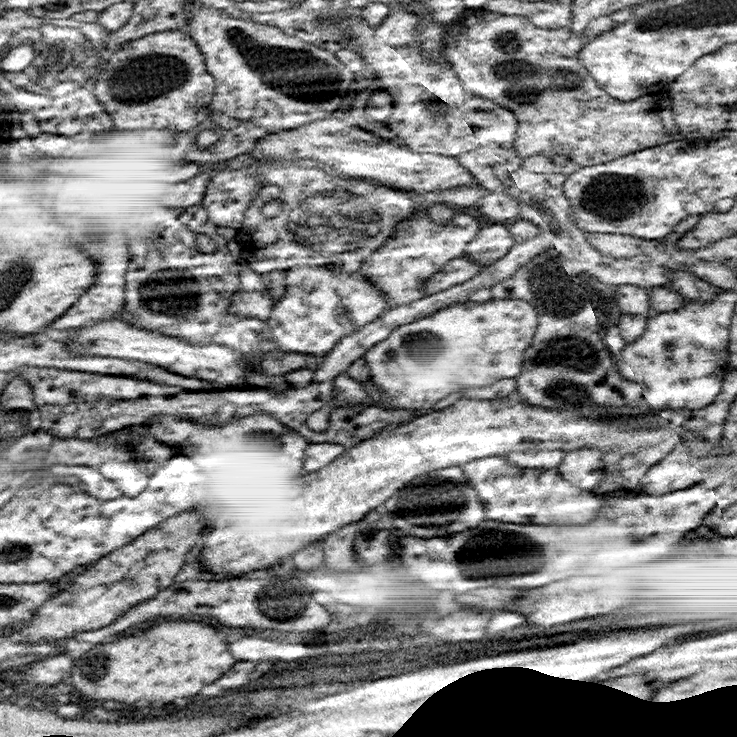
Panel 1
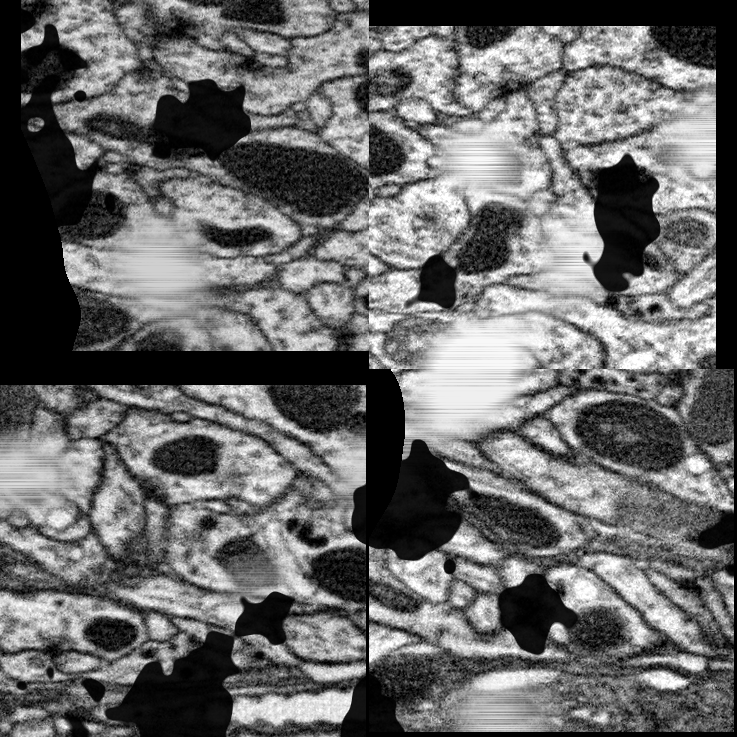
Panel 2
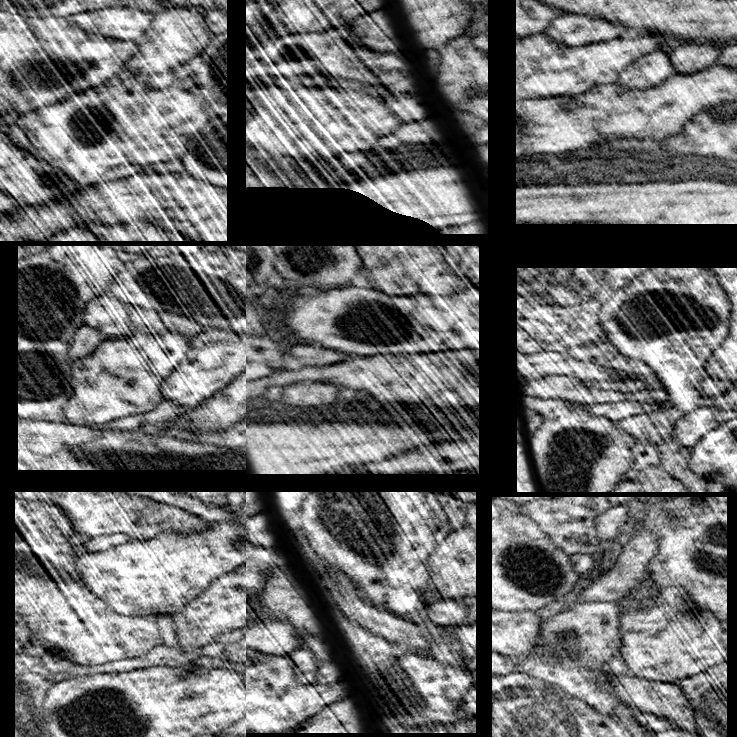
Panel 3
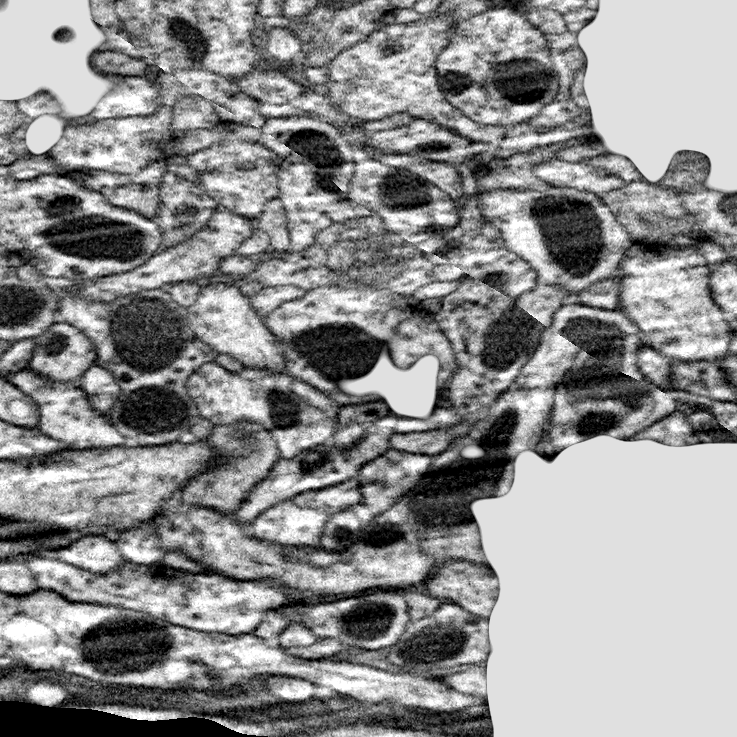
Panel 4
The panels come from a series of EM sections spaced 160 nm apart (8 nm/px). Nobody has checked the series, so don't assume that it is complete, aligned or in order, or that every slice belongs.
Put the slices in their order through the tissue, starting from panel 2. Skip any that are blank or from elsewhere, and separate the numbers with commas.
2, 4, 3, 1

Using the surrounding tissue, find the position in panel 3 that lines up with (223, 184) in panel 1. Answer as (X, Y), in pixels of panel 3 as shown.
(714, 432)

